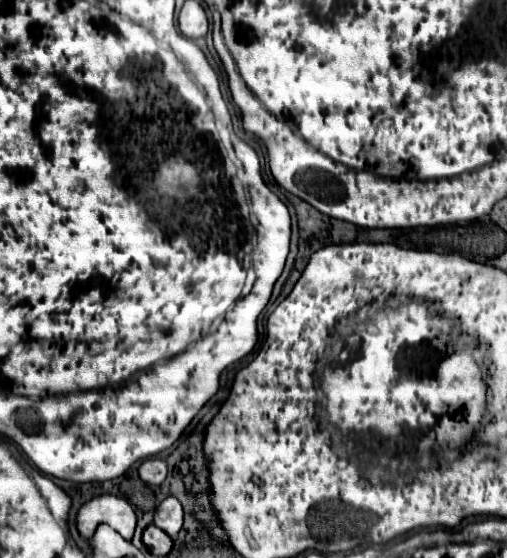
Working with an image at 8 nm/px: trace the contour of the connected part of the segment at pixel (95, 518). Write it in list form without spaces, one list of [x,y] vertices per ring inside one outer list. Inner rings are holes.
[[[98,496],[78,510],[78,532],[90,540],[100,524],[108,524],[124,540],[132,540],[136,528],[136,514],[132,506],[118,496]]]

